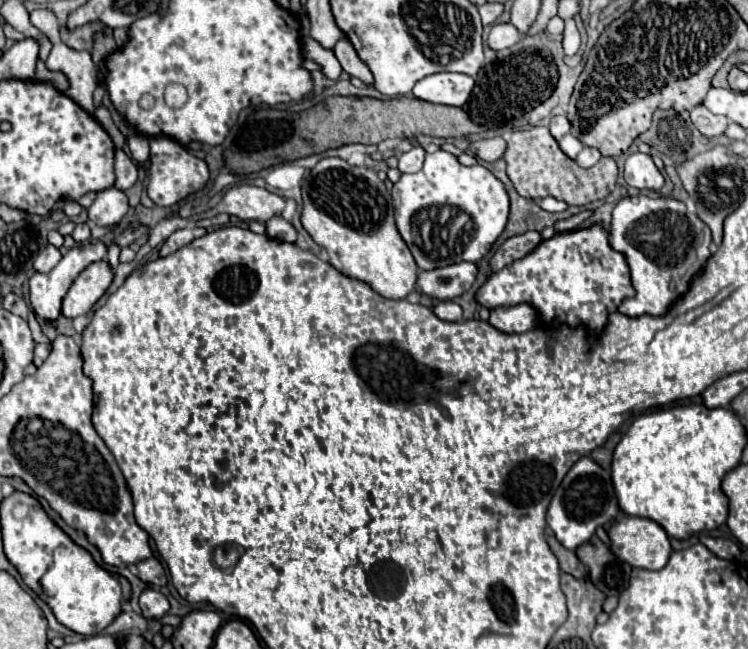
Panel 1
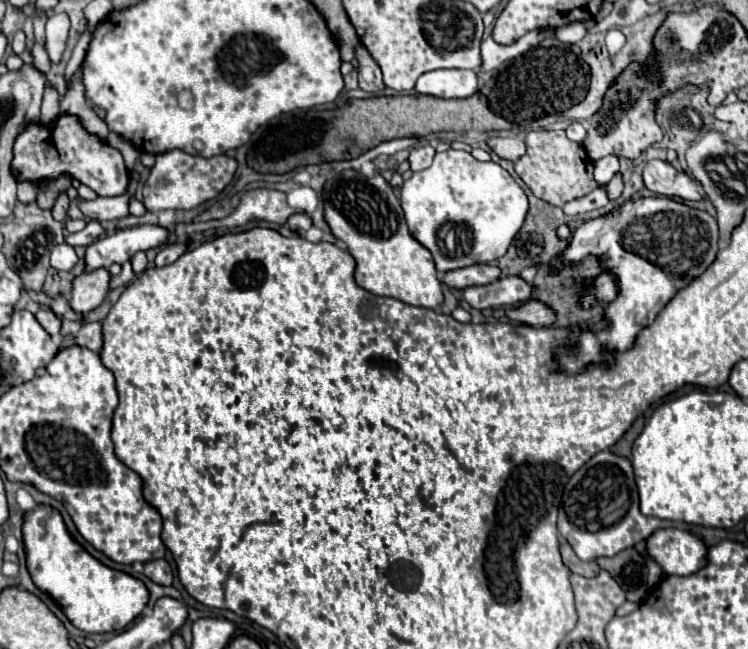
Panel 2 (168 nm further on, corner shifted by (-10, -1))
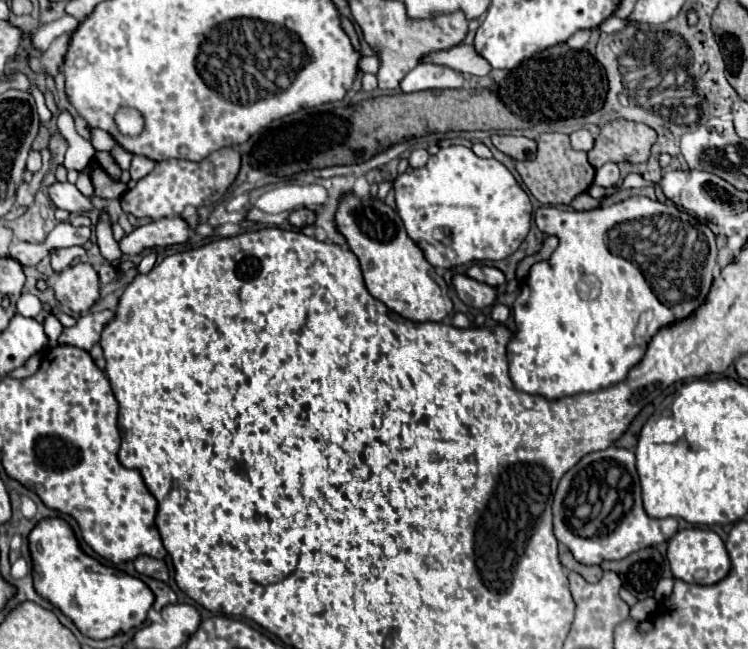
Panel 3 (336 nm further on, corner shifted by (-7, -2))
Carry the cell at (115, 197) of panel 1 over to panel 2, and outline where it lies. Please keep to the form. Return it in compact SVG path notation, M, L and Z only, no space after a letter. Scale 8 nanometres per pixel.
M131 182L129 188L119 196L105 196L97 200L81 200L79 208L87 218L93 220L121 220L129 216L129 200L135 194L135 184Z

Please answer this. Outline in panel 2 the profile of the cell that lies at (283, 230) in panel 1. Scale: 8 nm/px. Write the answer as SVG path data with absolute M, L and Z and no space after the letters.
M293 214L287 220L287 226L289 226L291 232L295 232L299 236L305 236L305 232L311 228L311 218L307 214Z

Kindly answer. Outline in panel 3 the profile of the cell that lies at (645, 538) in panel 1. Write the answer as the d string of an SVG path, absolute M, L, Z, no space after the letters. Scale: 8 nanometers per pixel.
M698 527L682 529L670 539L668 561L670 561L672 573L676 579L682 579L682 581L694 583L694 585L714 585L720 579L724 579L732 567L732 563L728 559L728 551L726 551L720 535L716 535L710 529L698 529Z

